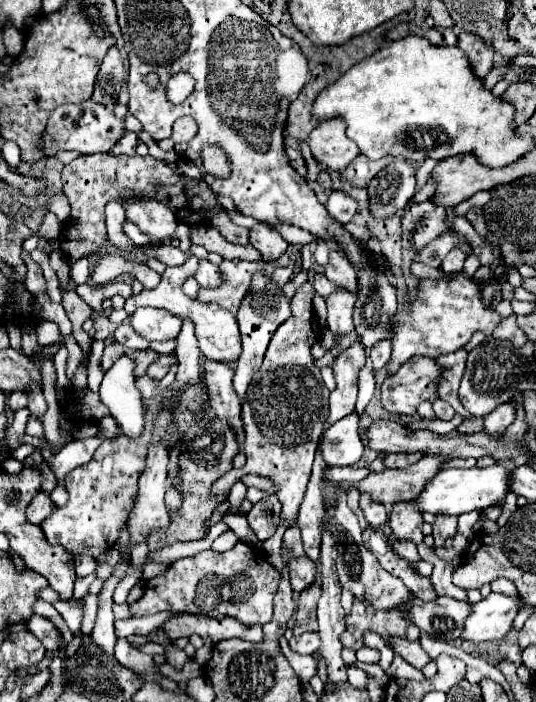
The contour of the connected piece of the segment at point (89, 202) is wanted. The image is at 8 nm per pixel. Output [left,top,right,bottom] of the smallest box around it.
[58,155,250,263]

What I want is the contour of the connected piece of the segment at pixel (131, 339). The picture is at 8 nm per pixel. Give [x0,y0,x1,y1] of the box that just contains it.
[114,321,148,349]

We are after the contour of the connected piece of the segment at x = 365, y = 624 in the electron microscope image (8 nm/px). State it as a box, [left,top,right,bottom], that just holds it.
[340,599,418,651]

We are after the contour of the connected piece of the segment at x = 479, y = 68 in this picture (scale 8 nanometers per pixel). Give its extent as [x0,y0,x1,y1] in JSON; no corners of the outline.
[458,33,494,79]

